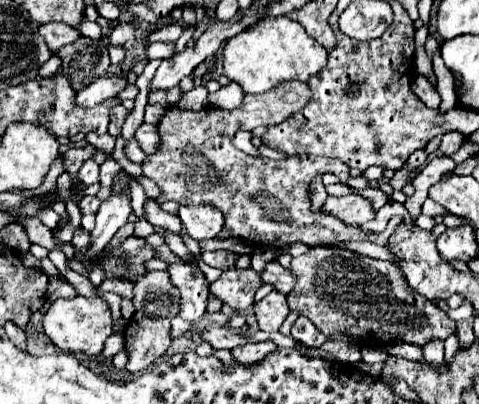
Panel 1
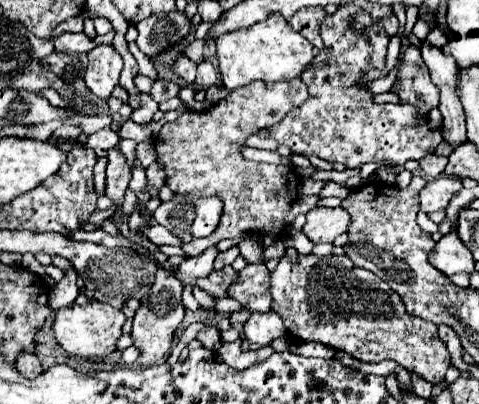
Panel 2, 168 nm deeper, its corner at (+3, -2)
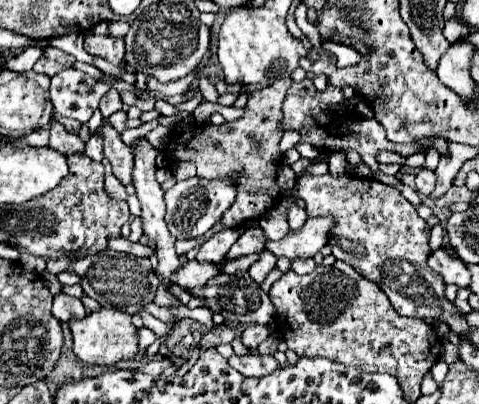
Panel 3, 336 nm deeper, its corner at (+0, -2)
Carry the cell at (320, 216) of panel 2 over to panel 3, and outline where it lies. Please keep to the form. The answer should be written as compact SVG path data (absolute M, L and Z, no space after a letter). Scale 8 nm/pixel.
M308 218L300 230L286 234L278 242L266 242L266 250L272 252L276 258L312 258L326 244L332 224L334 222L330 218Z

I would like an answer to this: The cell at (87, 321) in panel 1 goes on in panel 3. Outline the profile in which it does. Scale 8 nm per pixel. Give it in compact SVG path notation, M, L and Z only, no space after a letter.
M102 308L88 314L84 320L70 320L70 330L74 336L74 354L86 364L114 366L120 360L130 360L138 354L138 330L132 324L132 316L122 310Z

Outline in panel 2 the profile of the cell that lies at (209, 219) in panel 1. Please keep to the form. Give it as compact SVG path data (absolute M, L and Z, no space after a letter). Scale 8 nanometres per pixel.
M173 196L153 212L153 218L181 240L191 242L209 236L217 228L221 208L219 198Z

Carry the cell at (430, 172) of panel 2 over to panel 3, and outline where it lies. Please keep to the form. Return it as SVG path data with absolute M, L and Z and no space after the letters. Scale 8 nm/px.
M422 168L422 170L416 174L416 192L428 196L432 190L434 190L434 172Z

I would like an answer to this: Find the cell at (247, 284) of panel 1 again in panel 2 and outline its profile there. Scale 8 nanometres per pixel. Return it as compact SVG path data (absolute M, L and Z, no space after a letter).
M225 266L223 270L213 270L207 278L203 278L203 280L199 280L199 288L201 290L205 290L207 294L211 294L211 296L215 296L215 298L227 298L229 294L227 294L227 290L229 290L229 286L235 282L239 278L239 274L231 268L231 266Z

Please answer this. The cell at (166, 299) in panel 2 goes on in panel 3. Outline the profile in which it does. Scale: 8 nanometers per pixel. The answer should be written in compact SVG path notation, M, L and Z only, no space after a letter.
M140 138L136 142L132 182L136 186L136 196L142 204L142 216L140 218L142 218L142 224L144 224L144 234L154 242L154 246L158 250L158 276L162 278L162 284L158 288L158 296L154 298L154 304L158 304L158 306L178 306L178 300L168 292L168 288L172 286L170 284L170 272L174 272L174 268L180 266L180 258L174 250L176 238L170 236L170 232L166 228L166 222L164 222L164 192L162 192L162 188L160 188L160 184L156 182L156 176L154 176L156 174L156 164L154 164L156 154L158 154L158 150L152 144L148 144L146 138Z

